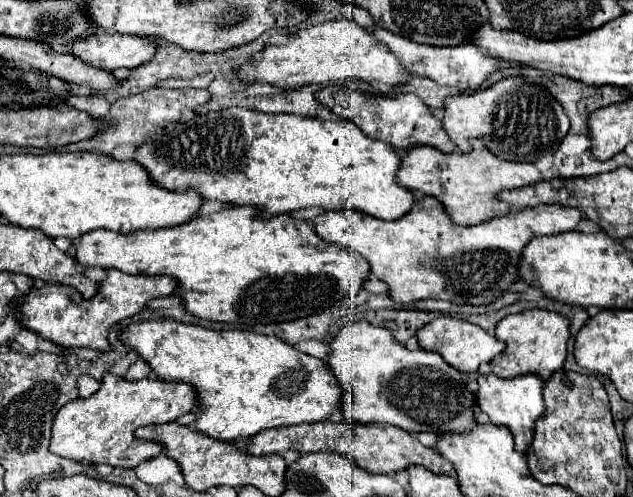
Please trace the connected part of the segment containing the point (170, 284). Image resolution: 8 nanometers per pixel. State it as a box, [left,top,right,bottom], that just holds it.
[21,268,177,352]

